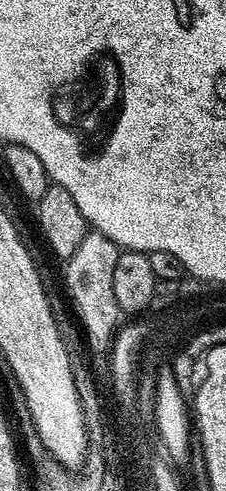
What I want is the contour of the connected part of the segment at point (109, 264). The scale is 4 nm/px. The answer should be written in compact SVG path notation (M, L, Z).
M90 230L65 265L67 266L66 288L75 306L73 309L78 324L89 349L96 356L102 352L107 353L111 349L122 320L122 313L116 304L112 287L116 260L119 259L120 254L120 248L110 238L98 231Z

